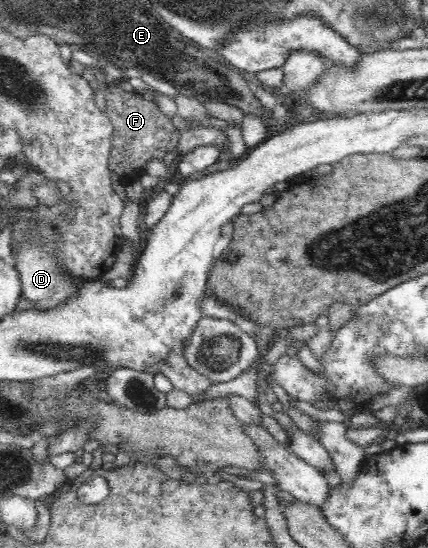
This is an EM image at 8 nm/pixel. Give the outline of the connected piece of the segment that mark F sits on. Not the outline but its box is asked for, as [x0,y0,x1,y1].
[104,82,182,181]

